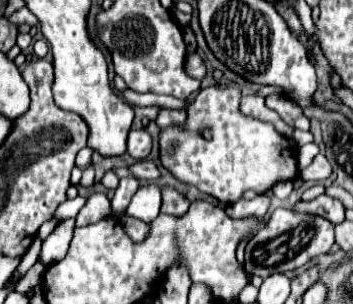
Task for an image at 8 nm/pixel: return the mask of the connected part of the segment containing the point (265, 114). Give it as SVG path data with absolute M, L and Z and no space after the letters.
M255 93L253 95L245 95L243 101L241 101L241 111L245 115L251 115L251 117L257 117L257 119L273 123L277 127L277 131L283 133L285 137L289 137L295 131L291 125L287 125L285 121L281 121L281 117L277 117L273 109L269 109L265 105L265 99L261 95L255 95Z

